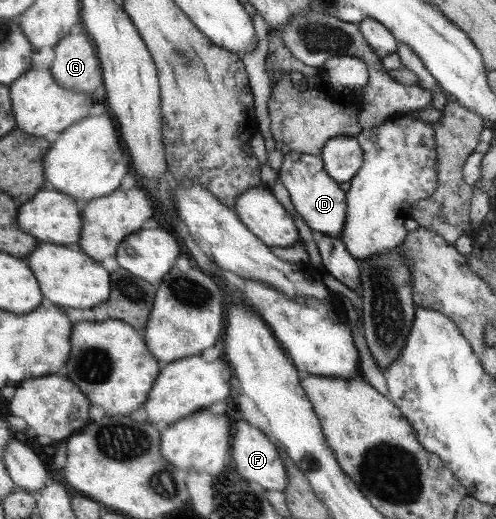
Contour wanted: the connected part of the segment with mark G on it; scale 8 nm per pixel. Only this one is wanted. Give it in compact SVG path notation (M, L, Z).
M66 35L54 46L55 59L51 65L55 81L65 89L90 95L101 87L101 62L95 55L93 39L87 35Z

